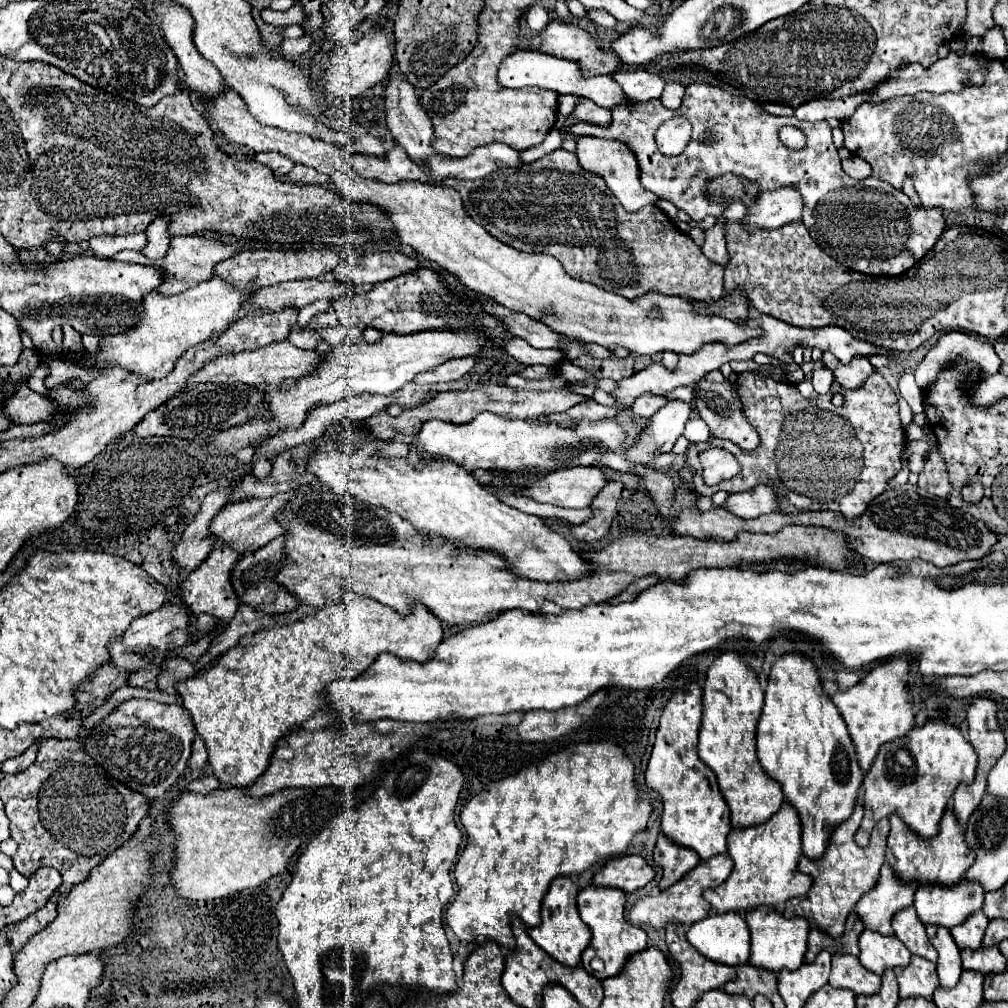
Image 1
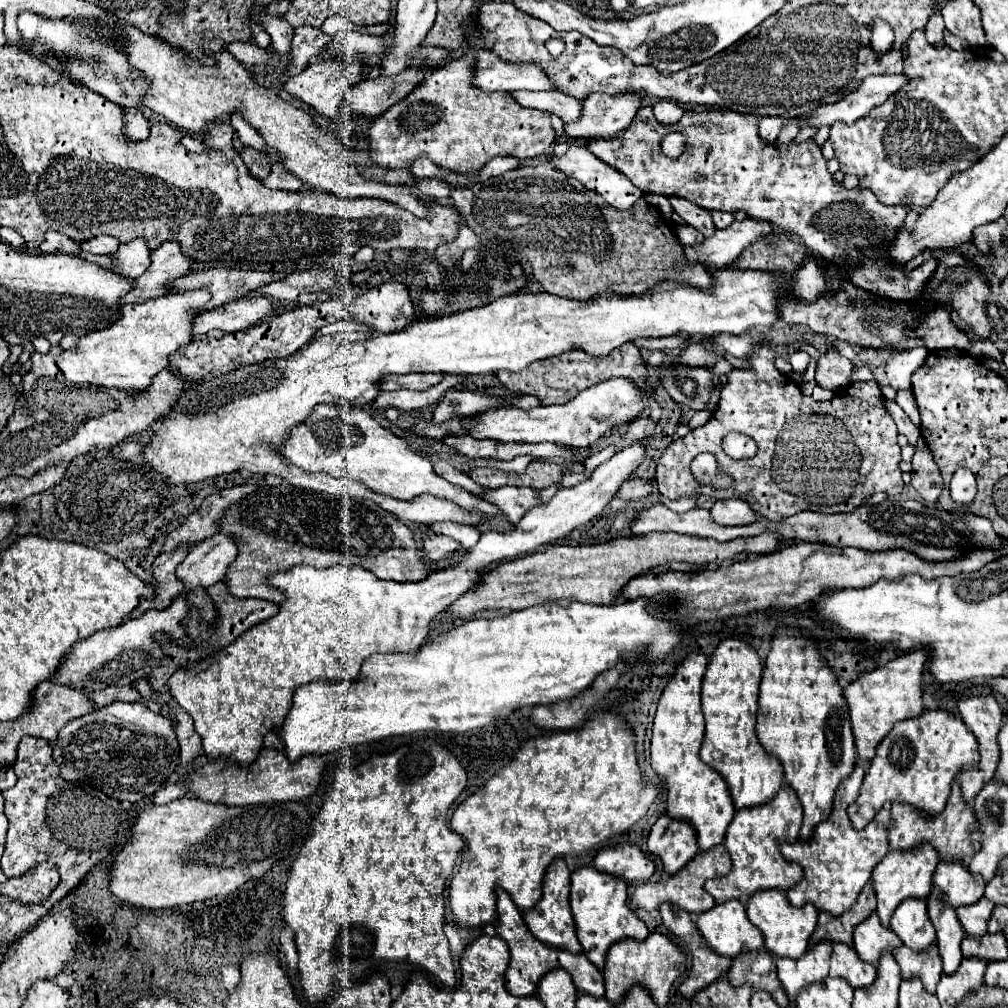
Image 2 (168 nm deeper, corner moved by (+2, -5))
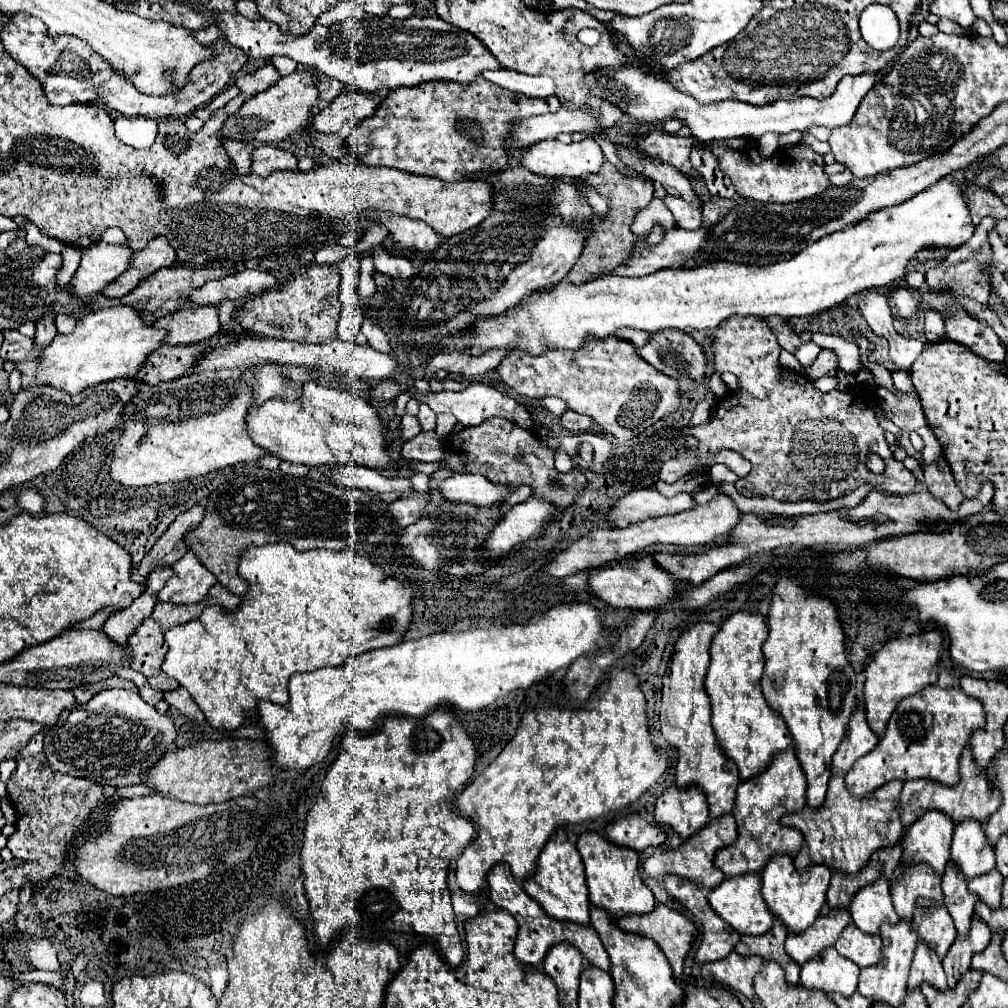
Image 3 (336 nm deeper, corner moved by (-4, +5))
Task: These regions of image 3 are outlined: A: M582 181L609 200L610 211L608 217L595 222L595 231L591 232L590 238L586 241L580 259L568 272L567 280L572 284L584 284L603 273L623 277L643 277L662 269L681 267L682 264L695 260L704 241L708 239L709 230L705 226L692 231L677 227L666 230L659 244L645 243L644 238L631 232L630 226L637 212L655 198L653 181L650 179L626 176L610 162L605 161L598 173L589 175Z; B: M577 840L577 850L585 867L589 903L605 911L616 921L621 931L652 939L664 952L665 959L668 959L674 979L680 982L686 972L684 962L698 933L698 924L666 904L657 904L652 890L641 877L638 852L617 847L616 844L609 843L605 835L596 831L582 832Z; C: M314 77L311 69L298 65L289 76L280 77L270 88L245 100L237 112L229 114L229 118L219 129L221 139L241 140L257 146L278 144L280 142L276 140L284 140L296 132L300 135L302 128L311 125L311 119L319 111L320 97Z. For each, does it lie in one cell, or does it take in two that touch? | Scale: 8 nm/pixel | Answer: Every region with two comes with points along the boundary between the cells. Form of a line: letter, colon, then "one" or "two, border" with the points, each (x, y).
A: two, border (639, 237), (627, 258), (608, 273)
B: two, border (657, 905), (646, 914), (626, 914), (614, 920)
C: one

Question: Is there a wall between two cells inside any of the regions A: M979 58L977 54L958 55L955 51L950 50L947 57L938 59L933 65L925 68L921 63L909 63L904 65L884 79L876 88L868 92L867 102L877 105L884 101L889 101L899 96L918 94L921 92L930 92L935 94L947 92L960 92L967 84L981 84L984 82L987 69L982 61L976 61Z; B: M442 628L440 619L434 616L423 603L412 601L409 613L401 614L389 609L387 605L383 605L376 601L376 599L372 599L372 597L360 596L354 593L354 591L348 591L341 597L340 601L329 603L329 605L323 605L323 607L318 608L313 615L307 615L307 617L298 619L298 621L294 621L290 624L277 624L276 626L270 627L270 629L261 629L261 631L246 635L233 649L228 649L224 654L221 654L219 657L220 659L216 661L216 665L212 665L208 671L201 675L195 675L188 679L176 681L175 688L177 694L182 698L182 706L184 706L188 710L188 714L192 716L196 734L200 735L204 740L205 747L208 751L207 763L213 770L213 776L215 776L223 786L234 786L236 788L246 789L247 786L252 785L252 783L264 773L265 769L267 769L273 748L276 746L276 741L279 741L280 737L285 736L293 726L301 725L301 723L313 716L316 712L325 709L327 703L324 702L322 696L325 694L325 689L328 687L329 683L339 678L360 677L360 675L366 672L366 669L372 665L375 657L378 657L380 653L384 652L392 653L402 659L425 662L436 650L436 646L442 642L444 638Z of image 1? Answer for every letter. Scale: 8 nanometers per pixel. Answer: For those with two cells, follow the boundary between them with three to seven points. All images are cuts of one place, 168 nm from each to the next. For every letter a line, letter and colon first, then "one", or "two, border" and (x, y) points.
A: one
B: one

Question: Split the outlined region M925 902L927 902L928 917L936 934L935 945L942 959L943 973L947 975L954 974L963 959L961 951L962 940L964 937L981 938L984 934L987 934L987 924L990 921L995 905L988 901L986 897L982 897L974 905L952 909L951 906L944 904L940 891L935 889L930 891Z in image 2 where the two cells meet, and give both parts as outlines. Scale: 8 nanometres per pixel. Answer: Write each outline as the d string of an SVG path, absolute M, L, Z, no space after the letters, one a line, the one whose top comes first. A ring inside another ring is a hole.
M933 889L926 897L927 912L935 931L935 945L942 959L943 973L954 974L962 963L961 943L965 937L956 909L944 904L940 891Z
M986 897L980 898L971 906L961 906L956 909L956 915L962 925L965 937L981 938L987 934L987 924L995 905Z

